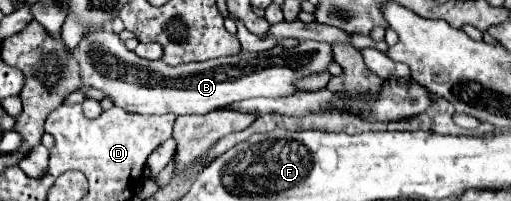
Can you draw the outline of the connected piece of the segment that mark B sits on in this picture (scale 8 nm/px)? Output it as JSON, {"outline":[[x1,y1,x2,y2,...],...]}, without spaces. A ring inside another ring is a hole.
{"outline":[[111,30,93,32,77,46,77,62,81,66,83,82,91,88,103,90,115,106,135,114,207,114,225,108,245,98,279,98,295,90,295,82,313,72,327,70,331,62,331,46,327,42,305,40,293,50,275,46,267,52,241,52,235,56,221,56,205,62,187,62,169,66,163,60,143,60,129,52,117,34]]}

